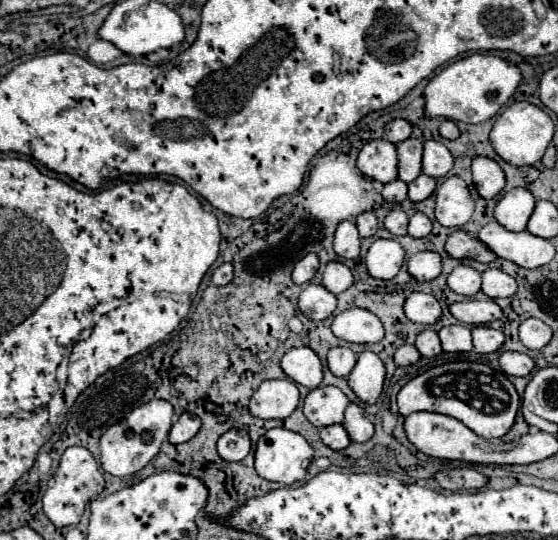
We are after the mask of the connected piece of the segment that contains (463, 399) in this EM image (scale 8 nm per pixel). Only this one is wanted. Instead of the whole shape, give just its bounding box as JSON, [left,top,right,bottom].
[398,361,520,439]

